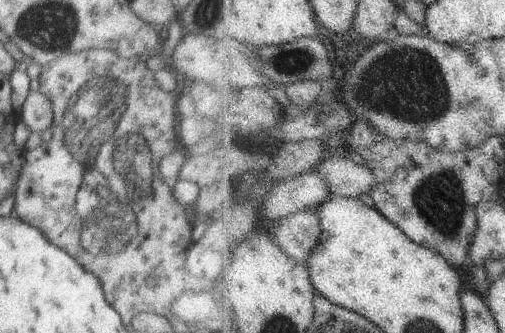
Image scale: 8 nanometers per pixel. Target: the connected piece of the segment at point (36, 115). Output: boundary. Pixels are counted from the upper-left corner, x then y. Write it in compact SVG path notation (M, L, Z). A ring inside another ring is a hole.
M29 92L27 100L19 113L19 120L22 120L32 132L51 130L53 124L53 108L47 96L40 92Z

